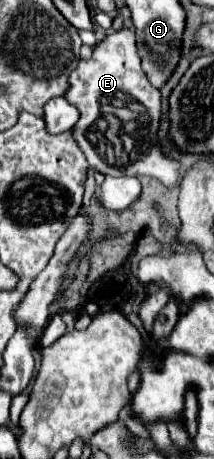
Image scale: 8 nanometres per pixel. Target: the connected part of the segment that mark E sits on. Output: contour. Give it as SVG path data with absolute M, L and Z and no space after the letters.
M127 28L113 32L105 36L93 50L93 56L89 60L81 60L75 72L69 76L69 88L65 92L67 102L75 104L79 108L79 122L71 130L75 136L75 142L79 144L81 152L85 154L89 166L101 174L109 176L155 176L165 186L173 188L179 176L179 162L173 162L165 158L159 152L157 142L157 128L159 128L159 114L161 114L161 94L151 86L147 80L147 74L141 68L141 58L137 54L135 46L135 34Z

